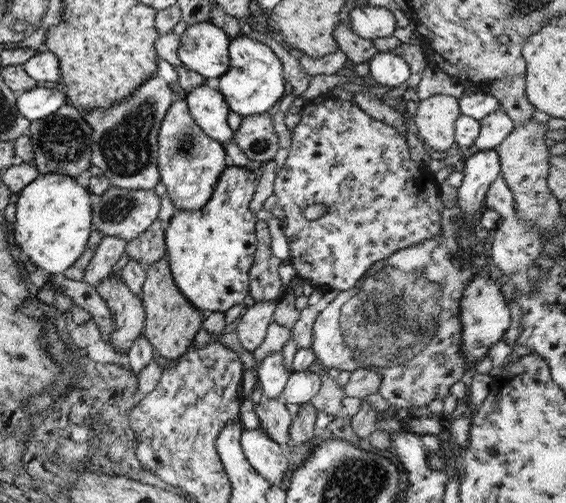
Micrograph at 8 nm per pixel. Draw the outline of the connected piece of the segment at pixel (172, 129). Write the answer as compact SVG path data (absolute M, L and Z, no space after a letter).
M176 98L166 110L165 117L161 121L157 135L158 155L157 166L159 180L166 186L166 193L171 202L174 204L175 210L197 210L203 206L204 202L211 196L213 185L221 171L226 167L224 159L224 147L215 139L207 136L201 131L191 119L188 113L188 106L183 99Z

